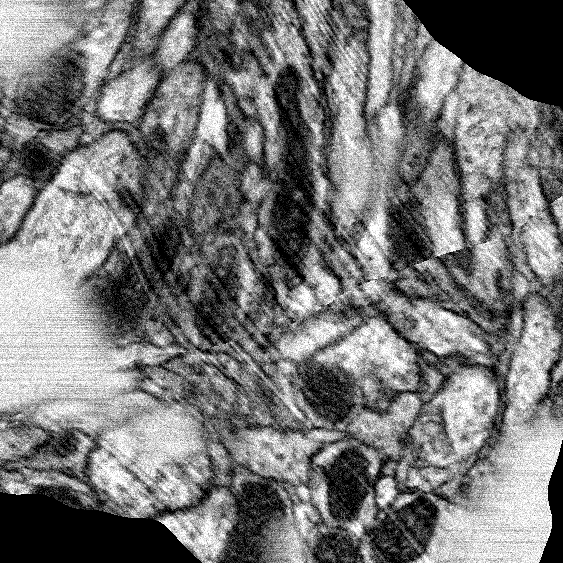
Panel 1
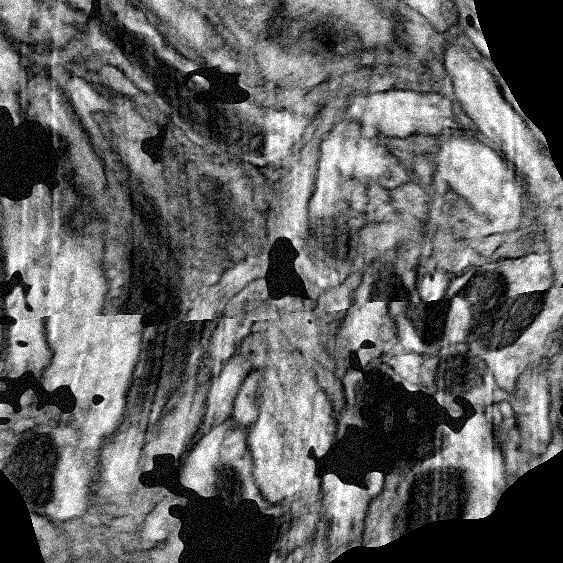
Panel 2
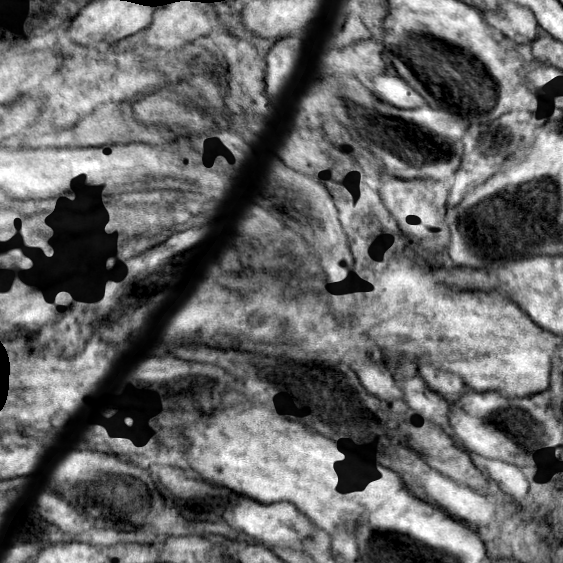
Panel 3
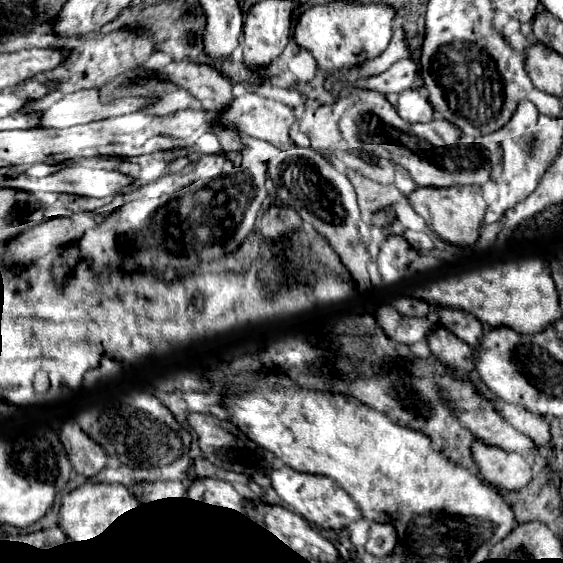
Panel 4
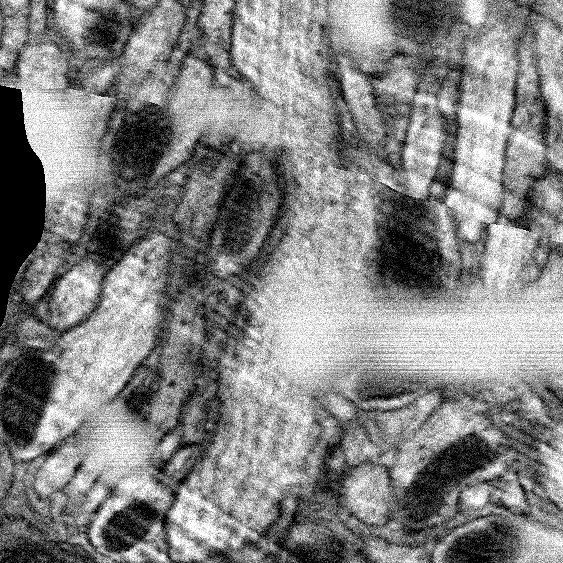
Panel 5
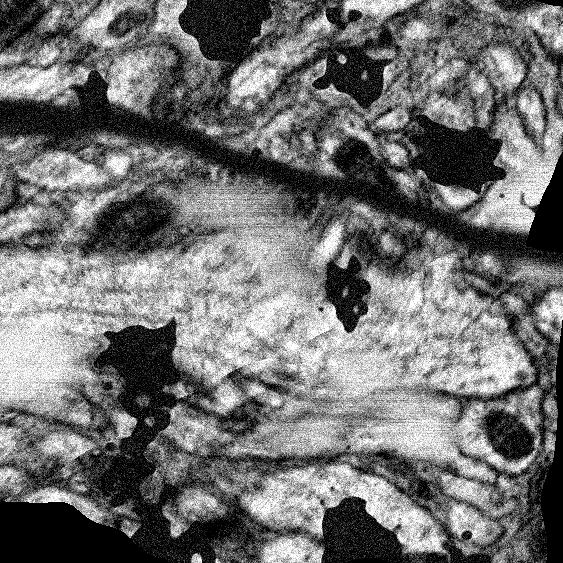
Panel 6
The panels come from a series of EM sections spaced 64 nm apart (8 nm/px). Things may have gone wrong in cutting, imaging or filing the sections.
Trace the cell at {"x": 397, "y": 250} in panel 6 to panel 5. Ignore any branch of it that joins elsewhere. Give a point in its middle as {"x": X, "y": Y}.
{"x": 335, "y": 460}

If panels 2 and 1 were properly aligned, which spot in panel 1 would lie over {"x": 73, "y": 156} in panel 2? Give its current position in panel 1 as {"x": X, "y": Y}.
{"x": 159, "y": 160}

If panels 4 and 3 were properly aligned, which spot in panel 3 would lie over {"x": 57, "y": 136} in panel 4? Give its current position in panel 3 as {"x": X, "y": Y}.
{"x": 96, "y": 157}

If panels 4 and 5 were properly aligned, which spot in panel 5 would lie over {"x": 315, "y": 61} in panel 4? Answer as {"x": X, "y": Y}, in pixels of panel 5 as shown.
{"x": 540, "y": 422}

